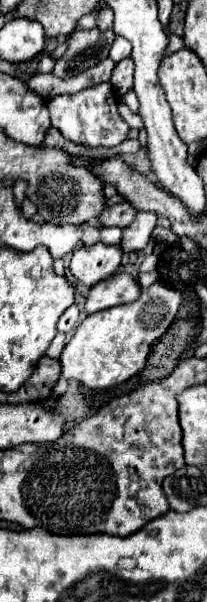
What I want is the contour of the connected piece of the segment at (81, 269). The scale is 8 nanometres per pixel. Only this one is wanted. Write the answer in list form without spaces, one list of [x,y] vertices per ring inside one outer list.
[[[96,243],[90,247],[80,247],[74,251],[70,261],[72,275],[86,287],[96,285],[104,277],[110,277],[118,271],[122,259],[122,251],[118,245]]]

